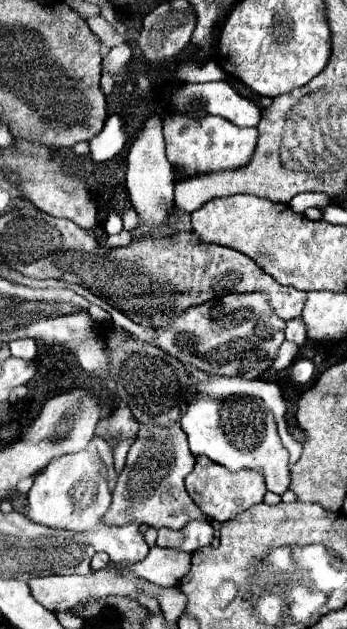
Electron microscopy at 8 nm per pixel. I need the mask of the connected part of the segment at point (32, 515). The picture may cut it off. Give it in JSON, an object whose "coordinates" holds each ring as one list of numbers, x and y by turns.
{"coordinates":[[77,451,51,459,49,465,35,475,35,483,27,493,27,517,39,525,63,527,73,531,89,531,101,527,101,517,109,509,111,493,101,473,101,459,93,451]]}

